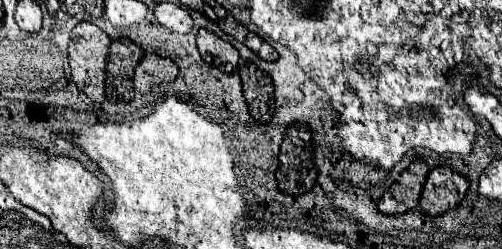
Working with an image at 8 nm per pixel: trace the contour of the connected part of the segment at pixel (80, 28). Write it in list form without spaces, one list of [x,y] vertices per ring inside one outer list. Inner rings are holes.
[[[80,22],[70,32],[68,62],[72,80],[80,88],[84,86],[84,92],[96,102],[102,102],[106,98],[104,72],[106,72],[108,48],[110,48],[110,36],[90,22]]]

